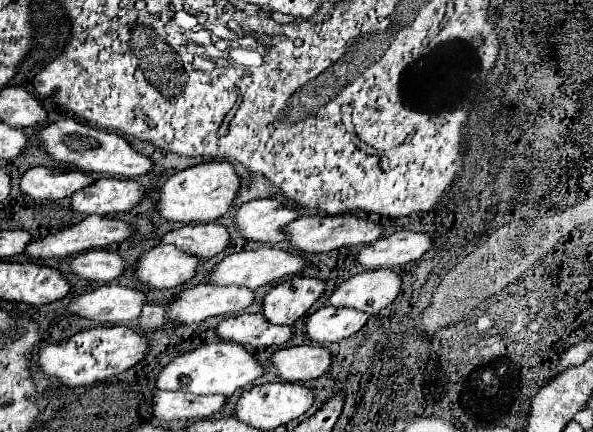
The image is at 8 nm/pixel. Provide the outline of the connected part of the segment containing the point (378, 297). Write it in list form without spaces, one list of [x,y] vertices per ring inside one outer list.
[[[390,268],[368,270],[340,284],[332,292],[330,304],[336,308],[352,306],[368,314],[378,314],[382,308],[396,300],[396,296],[400,294],[400,286],[402,278]]]

